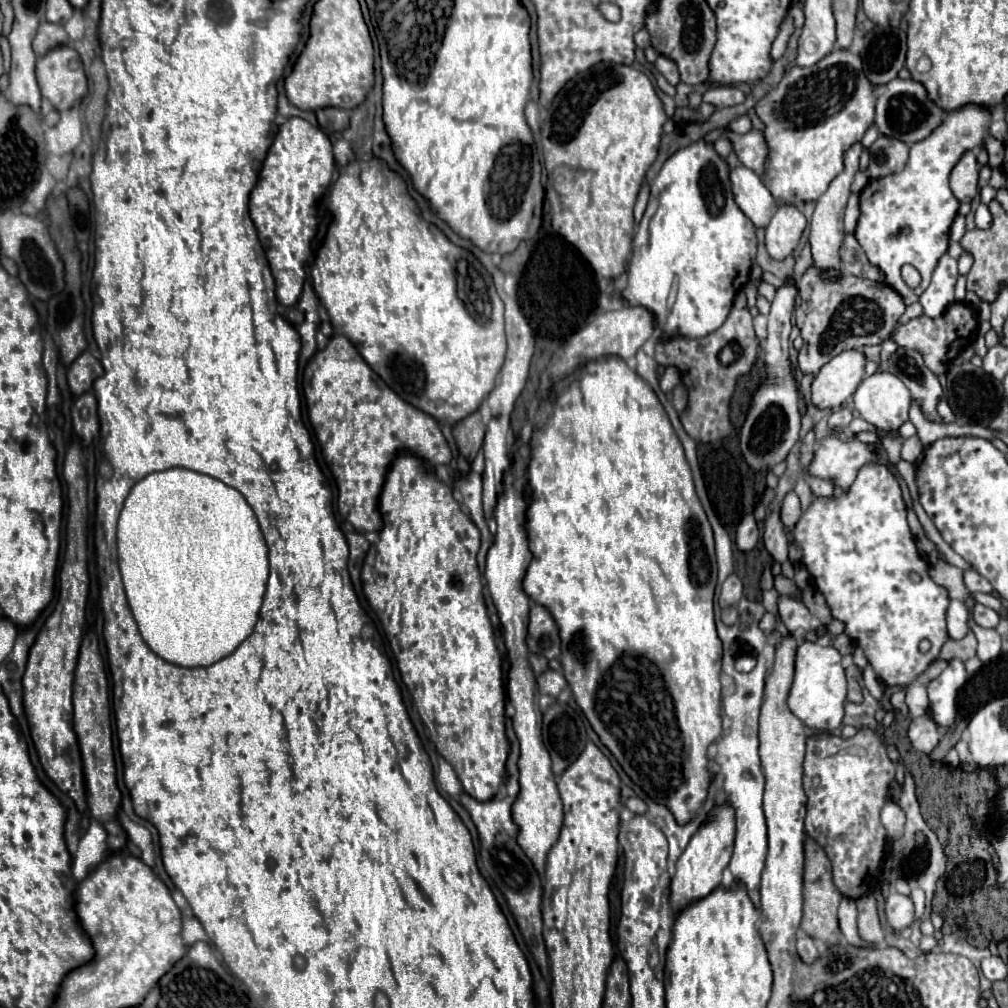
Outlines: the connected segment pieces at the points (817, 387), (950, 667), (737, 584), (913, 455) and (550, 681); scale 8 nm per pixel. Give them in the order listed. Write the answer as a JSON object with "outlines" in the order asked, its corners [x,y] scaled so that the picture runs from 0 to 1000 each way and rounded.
{"outlines":[[[[842,346],[826,354],[807,378],[807,400],[814,406],[830,406],[848,390],[858,372],[860,354],[852,346]]],[[[943,654],[930,674],[922,678],[922,709],[939,725],[949,709],[949,688],[959,676],[957,658]]],[[[723,570],[715,582],[715,590],[713,590],[713,602],[719,604],[719,602],[727,602],[733,598],[737,590],[737,580],[735,580],[735,574],[731,570]]],[[[906,432],[904,436],[900,436],[898,439],[896,439],[896,445],[894,445],[894,455],[898,455],[898,457],[902,457],[902,459],[906,459],[906,457],[910,457],[912,455],[912,451],[916,449],[916,441],[914,441],[914,438],[912,438],[912,434],[910,432]]],[[[543,664],[541,668],[537,668],[533,678],[535,678],[535,686],[539,689],[547,689],[547,691],[553,691],[557,688],[557,684],[563,680],[559,668],[557,666],[549,666],[549,664]]]]}

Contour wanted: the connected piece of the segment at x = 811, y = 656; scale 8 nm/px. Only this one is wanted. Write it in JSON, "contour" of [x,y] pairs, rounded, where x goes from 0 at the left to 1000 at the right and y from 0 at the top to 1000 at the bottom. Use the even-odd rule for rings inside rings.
{"contour":[[[797,636],[791,644],[789,674],[783,688],[783,703],[801,719],[811,725],[826,725],[836,715],[836,699],[840,689],[838,664],[834,660],[834,648],[826,640],[813,640]]]}

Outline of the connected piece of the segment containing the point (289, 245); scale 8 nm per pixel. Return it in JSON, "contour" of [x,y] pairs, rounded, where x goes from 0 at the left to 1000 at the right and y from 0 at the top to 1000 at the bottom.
{"contour":[[[287,116],[273,134],[261,160],[253,188],[247,193],[247,213],[255,225],[269,271],[275,283],[275,297],[293,303],[301,279],[303,263],[309,253],[309,239],[314,225],[314,201],[324,191],[332,170],[326,136],[299,116]]]}

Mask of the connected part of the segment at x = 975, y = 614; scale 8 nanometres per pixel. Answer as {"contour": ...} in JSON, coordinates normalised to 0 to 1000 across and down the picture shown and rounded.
{"contour":[[[967,598],[963,602],[963,612],[971,622],[989,622],[989,618],[991,618],[991,608],[987,608],[985,604],[981,604],[973,598]]]}

